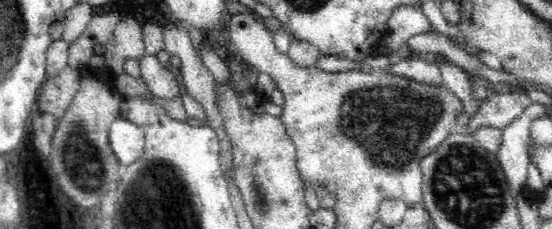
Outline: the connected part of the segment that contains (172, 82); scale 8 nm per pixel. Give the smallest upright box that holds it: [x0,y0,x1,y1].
[141,55,181,99]

